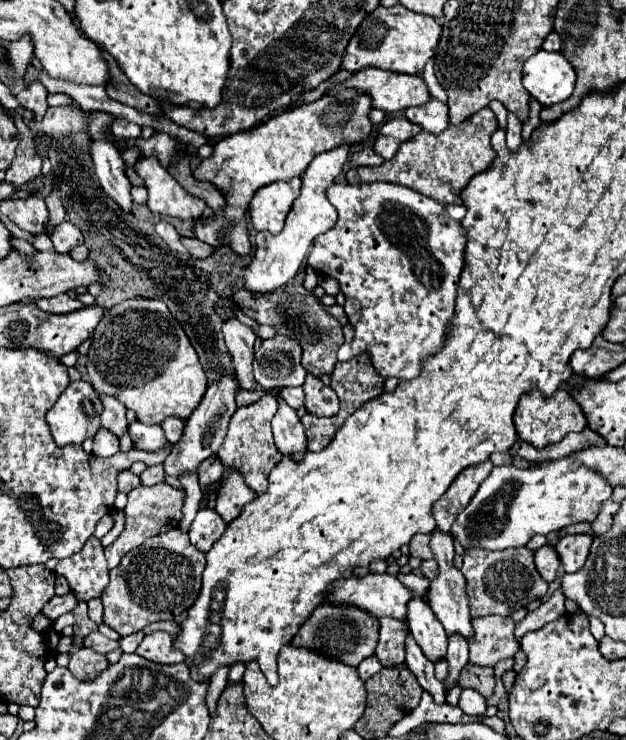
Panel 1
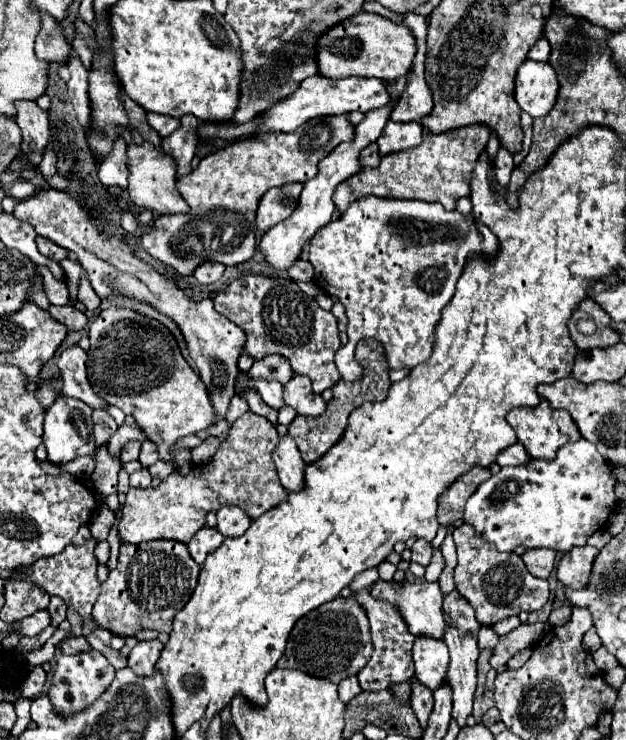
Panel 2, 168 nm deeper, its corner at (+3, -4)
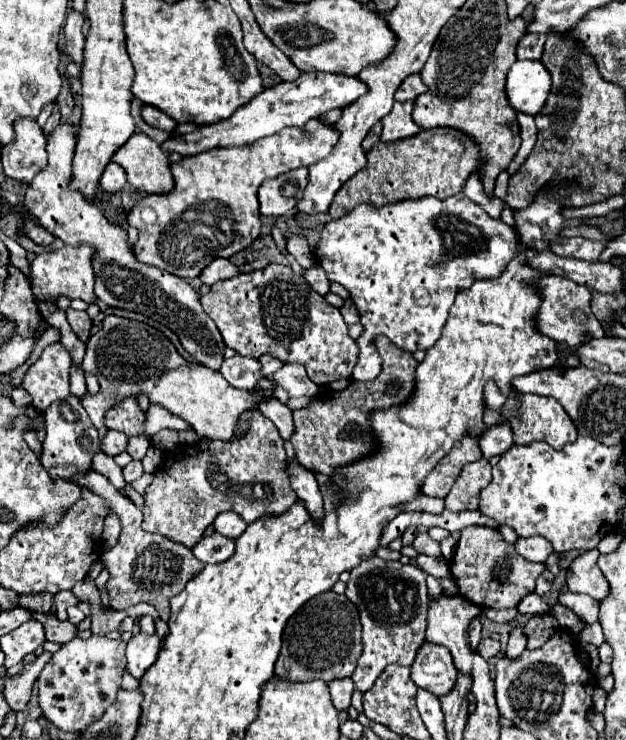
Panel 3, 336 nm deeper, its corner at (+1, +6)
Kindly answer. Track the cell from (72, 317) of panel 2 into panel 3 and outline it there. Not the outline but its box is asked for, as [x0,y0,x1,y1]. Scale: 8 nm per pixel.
[66,308,92,342]

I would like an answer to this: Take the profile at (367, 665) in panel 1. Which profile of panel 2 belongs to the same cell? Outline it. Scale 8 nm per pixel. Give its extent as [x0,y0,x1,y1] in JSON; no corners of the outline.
[338,676,362,704]

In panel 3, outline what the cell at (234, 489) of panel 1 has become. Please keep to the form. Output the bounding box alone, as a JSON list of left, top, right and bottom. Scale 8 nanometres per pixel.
[214,512,248,540]

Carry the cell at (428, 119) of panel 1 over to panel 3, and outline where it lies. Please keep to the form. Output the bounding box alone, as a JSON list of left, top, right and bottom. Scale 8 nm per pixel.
[394,74,426,102]

